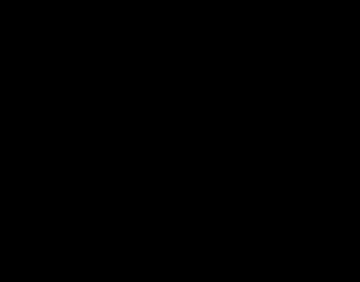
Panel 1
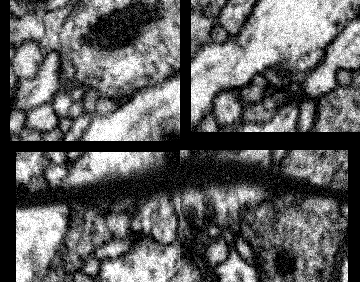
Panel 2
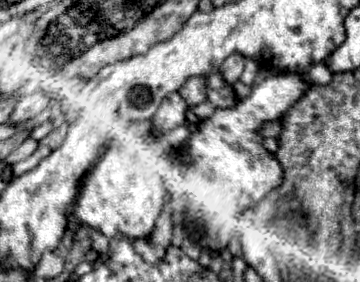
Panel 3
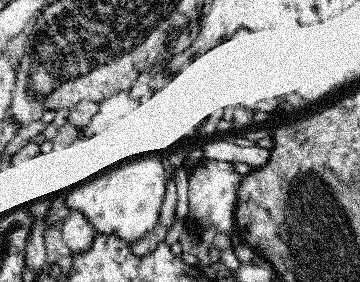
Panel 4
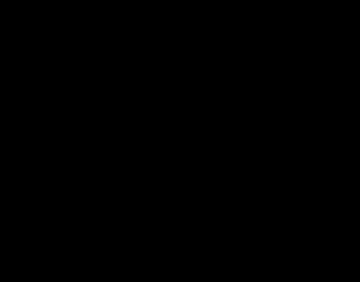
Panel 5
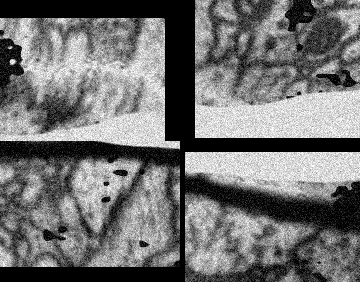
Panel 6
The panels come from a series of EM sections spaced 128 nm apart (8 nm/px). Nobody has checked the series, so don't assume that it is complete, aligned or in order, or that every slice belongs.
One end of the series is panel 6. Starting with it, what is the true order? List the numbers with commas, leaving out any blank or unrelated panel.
6, 2, 3, 4

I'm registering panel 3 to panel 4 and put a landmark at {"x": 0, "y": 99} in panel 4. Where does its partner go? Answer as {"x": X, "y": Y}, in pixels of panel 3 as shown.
{"x": 15, "y": 88}

